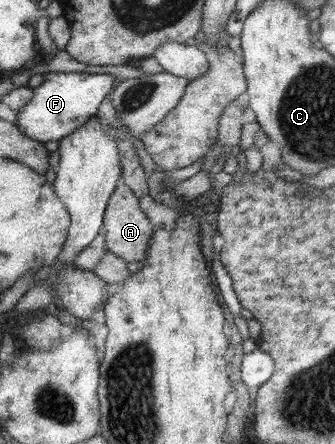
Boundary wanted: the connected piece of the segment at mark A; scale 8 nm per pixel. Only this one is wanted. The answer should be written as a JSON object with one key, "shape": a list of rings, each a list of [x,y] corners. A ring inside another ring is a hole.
{"shape":[[[118,180],[104,213],[103,229],[106,230],[106,249],[125,260],[133,268],[141,265],[147,259],[155,227],[147,218],[146,212],[141,210],[139,198],[123,180]]]}

